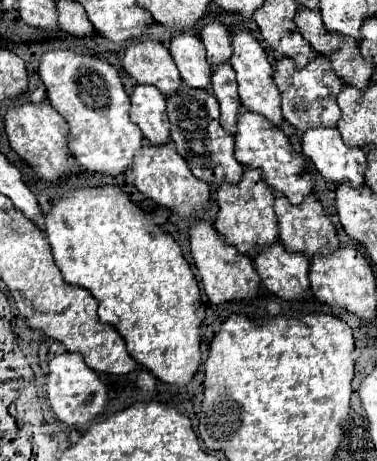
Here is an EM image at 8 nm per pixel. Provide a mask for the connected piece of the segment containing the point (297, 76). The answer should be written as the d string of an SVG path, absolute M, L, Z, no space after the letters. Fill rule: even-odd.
M316 53L302 69L296 67L294 59L278 59L274 63L272 79L282 95L282 115L296 129L306 131L308 127L318 127L318 125L334 127L338 123L340 107L336 103L336 97L342 89L342 81L338 79L336 73L332 73L332 65L328 57Z

